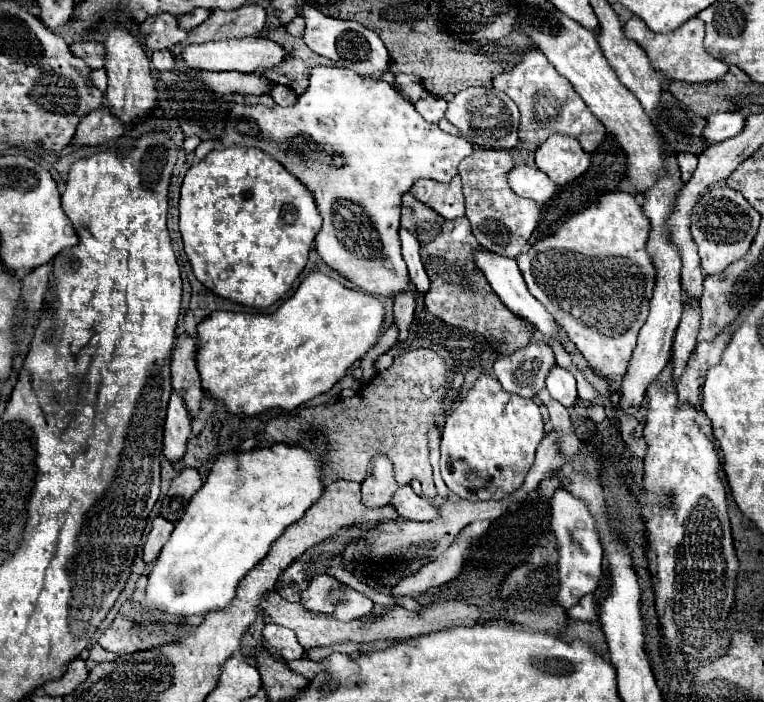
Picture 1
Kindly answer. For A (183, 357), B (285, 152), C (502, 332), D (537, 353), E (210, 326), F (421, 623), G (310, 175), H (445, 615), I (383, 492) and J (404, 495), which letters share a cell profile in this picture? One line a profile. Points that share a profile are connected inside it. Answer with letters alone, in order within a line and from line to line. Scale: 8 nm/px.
A
B G
C
D
E
F H
I
J

